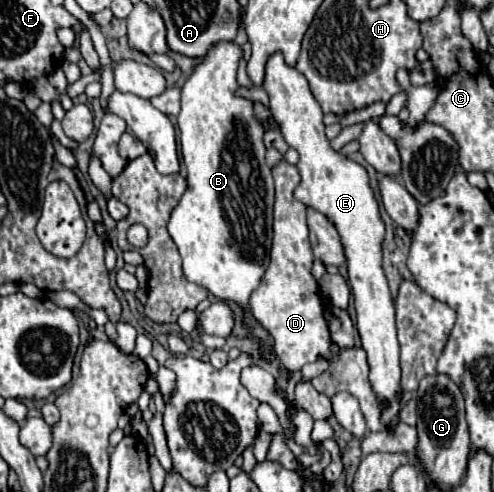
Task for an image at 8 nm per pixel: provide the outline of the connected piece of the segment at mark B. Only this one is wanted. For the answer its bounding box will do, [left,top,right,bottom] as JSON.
[168,40,274,306]

